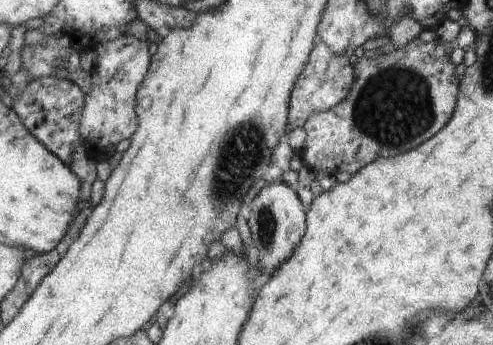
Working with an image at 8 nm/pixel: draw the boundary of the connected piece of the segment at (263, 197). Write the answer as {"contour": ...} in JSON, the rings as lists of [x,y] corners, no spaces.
{"contour":[[[282,181],[264,186],[251,201],[250,207],[251,214],[247,222],[252,235],[252,246],[258,251],[258,267],[260,267],[262,275],[272,275],[286,259],[290,259],[290,255],[294,253],[294,249],[302,243],[302,238],[306,231],[306,218],[304,209],[302,208],[303,205],[293,188],[288,187]]]}

